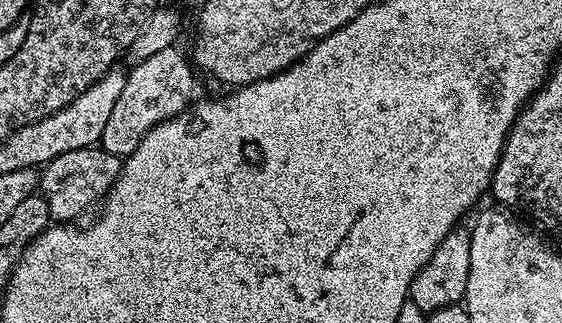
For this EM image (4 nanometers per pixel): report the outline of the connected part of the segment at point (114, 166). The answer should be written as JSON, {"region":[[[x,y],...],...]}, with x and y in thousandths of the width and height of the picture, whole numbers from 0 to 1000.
{"region":[[[162,455],[139,467],[114,467],[114,480],[100,480],[100,492],[73,514],[68,585],[71,607],[85,628],[91,675],[103,690],[132,690],[144,675],[139,669],[151,647],[165,650],[206,567],[217,526],[217,502],[219,489],[178,455]]]}

